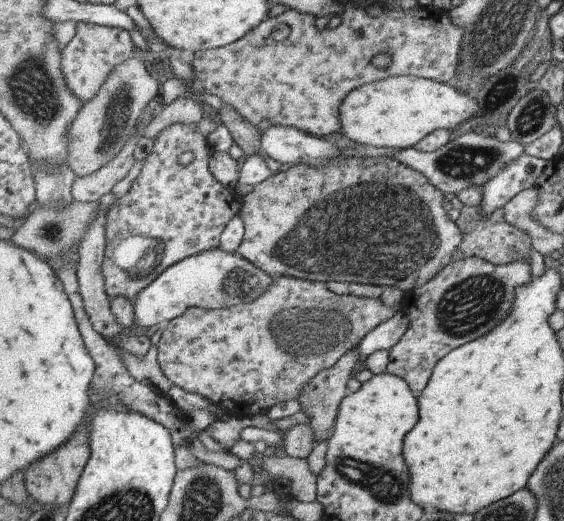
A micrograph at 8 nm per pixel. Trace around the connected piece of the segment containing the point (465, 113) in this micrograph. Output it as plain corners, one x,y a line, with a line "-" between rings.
394,76
371,82
353,91
339,108
341,138
367,146
396,150
414,147
432,132
453,130
479,112
476,95
459,92
450,84
416,76

